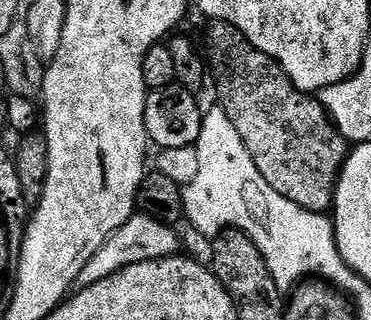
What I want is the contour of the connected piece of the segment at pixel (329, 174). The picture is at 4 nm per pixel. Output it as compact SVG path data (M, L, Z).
M212 21L209 26L203 48L211 80L216 80L219 108L226 111L238 135L242 135L242 143L246 143L258 171L262 171L262 179L278 195L286 195L290 203L327 214L336 194L336 180L350 152L349 142L332 124L319 100L294 87L283 67L258 51L238 27L225 21Z

